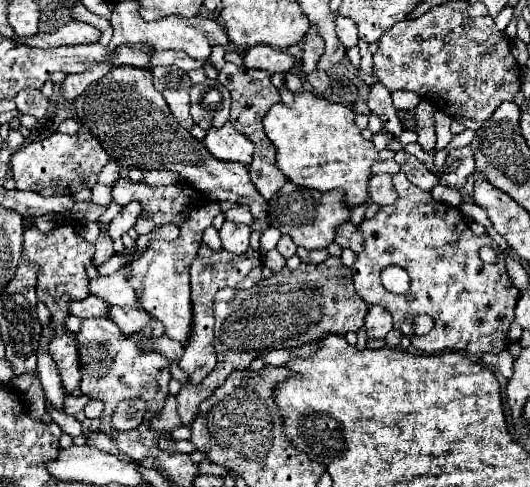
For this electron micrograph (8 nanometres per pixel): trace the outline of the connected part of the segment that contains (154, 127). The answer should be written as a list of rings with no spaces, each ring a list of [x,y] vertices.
[[[113,67],[103,79],[91,83],[85,95],[67,101],[61,99],[59,87],[49,99],[47,115],[37,121],[29,135],[29,143],[45,139],[57,131],[57,125],[65,119],[75,119],[81,127],[87,127],[107,151],[111,159],[125,159],[125,167],[137,169],[171,169],[177,171],[187,183],[207,193],[213,201],[231,201],[249,205],[255,221],[267,217],[267,201],[255,191],[249,171],[241,163],[225,163],[209,155],[201,141],[197,141],[189,131],[185,131],[173,113],[169,111],[161,93],[153,87],[151,71],[137,67]]]

